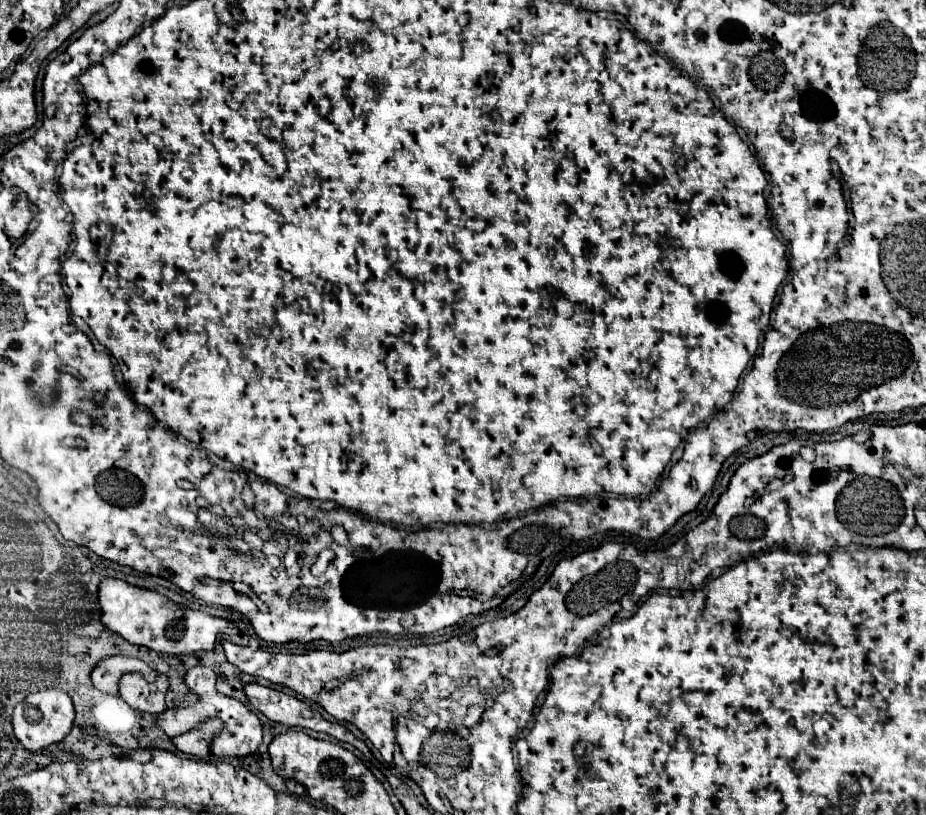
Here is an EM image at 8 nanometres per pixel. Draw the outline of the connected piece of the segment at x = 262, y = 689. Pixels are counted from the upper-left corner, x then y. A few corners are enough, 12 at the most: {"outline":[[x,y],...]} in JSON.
{"outline":[[246,684],[244,694],[268,720],[330,734],[372,760],[342,724],[280,690]]}

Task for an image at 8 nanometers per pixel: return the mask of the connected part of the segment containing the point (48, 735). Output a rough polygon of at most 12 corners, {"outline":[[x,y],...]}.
{"outline":[[56,688],[28,694],[12,714],[30,752],[72,730],[72,700]]}

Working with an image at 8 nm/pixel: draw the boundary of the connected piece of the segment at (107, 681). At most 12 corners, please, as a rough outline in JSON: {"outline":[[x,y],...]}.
{"outline":[[110,656],[92,670],[100,692],[118,694],[126,672],[140,672],[148,682],[158,678],[146,662]]}

